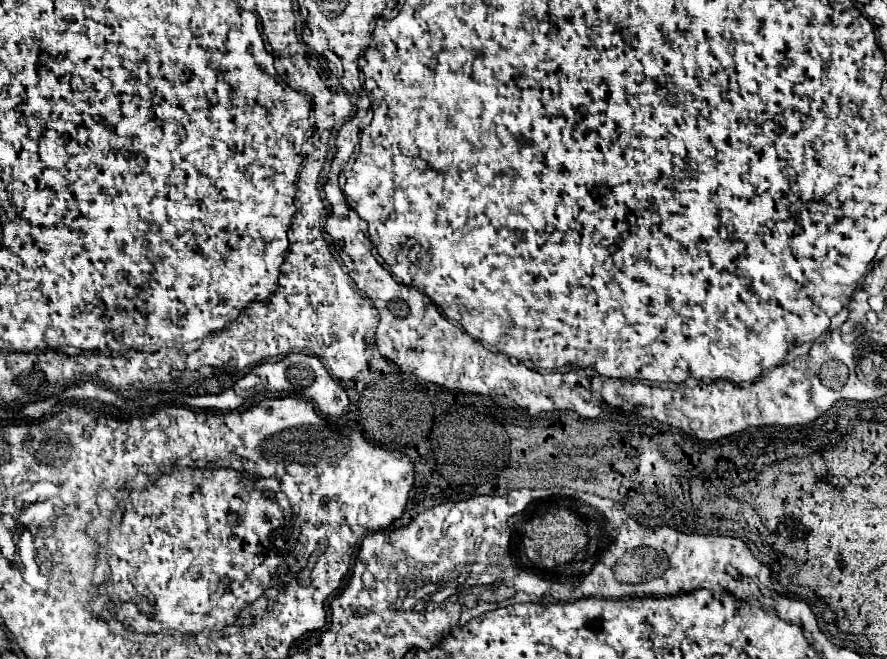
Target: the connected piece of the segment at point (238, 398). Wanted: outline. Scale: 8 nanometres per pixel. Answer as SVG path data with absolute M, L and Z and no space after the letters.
M290 354L282 362L276 362L276 364L272 364L272 362L258 364L250 370L250 374L246 374L242 380L238 380L226 392L204 394L204 396L198 396L196 400L188 400L188 396L184 396L184 404L190 406L190 408L212 408L212 410L226 412L226 410L236 410L236 408L248 406L252 402L260 402L264 398L304 398L304 400L312 400L312 402L316 402L316 408L324 416L340 416L348 406L346 392L328 374L324 364L318 358L306 356L306 354Z

